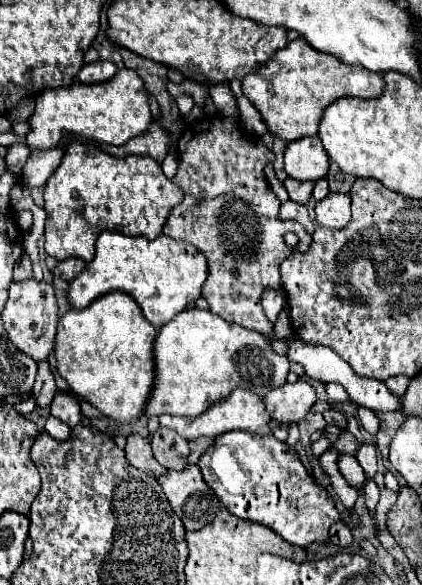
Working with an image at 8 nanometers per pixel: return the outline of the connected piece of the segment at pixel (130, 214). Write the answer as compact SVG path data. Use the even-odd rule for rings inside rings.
M74 141L68 145L62 163L44 189L44 209L48 213L44 249L58 261L78 257L90 263L98 233L104 229L130 237L144 235L156 239L162 233L162 225L170 211L182 201L182 197L182 189L162 173L152 157L114 157Z

